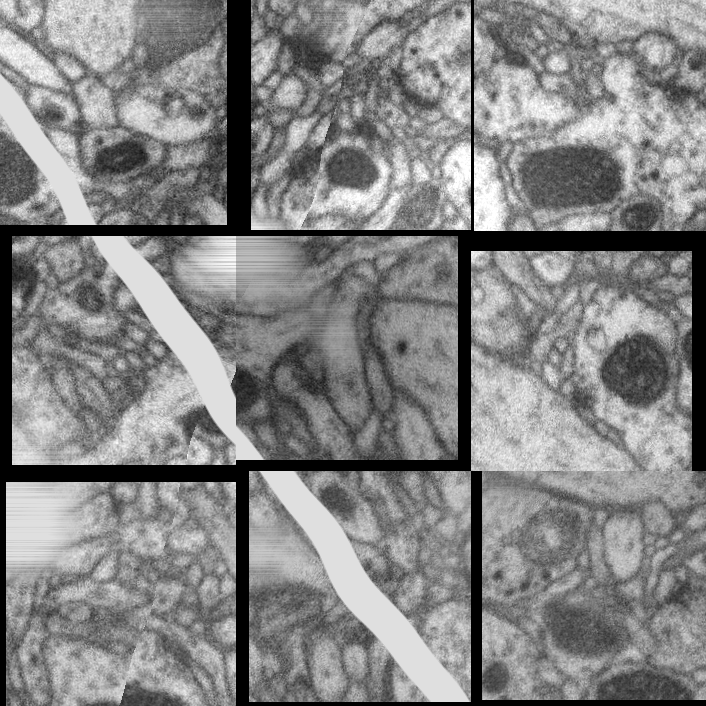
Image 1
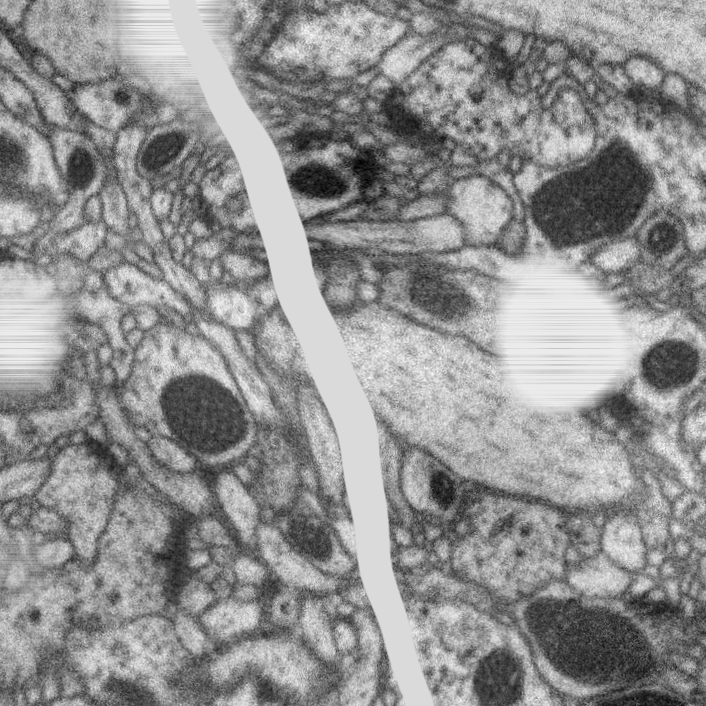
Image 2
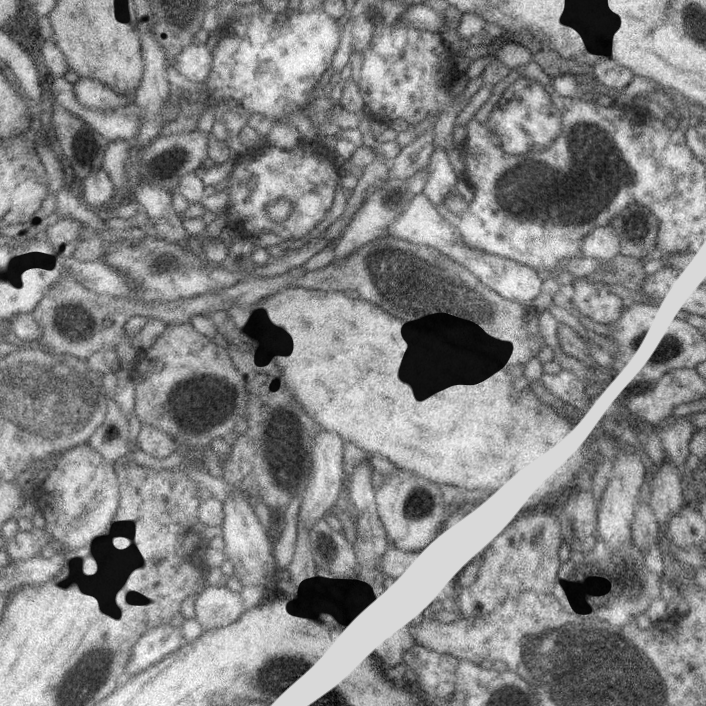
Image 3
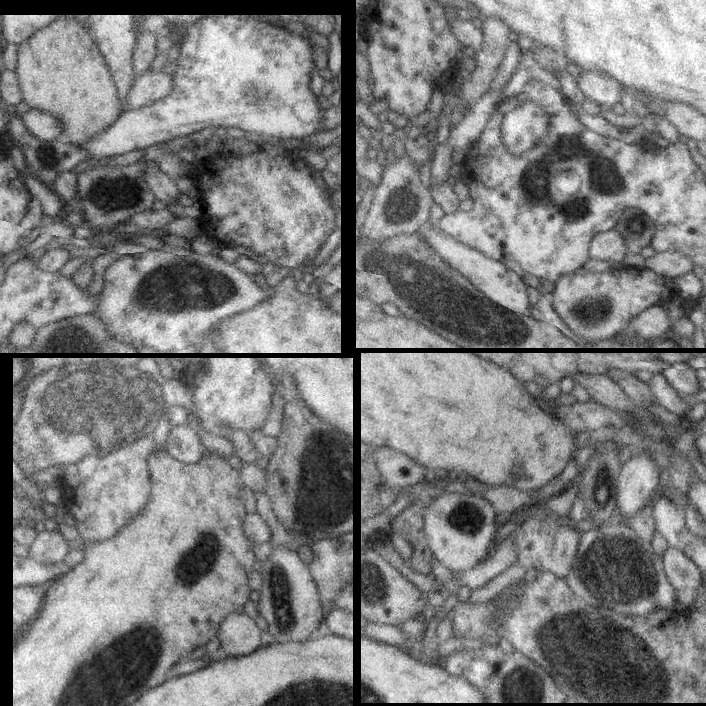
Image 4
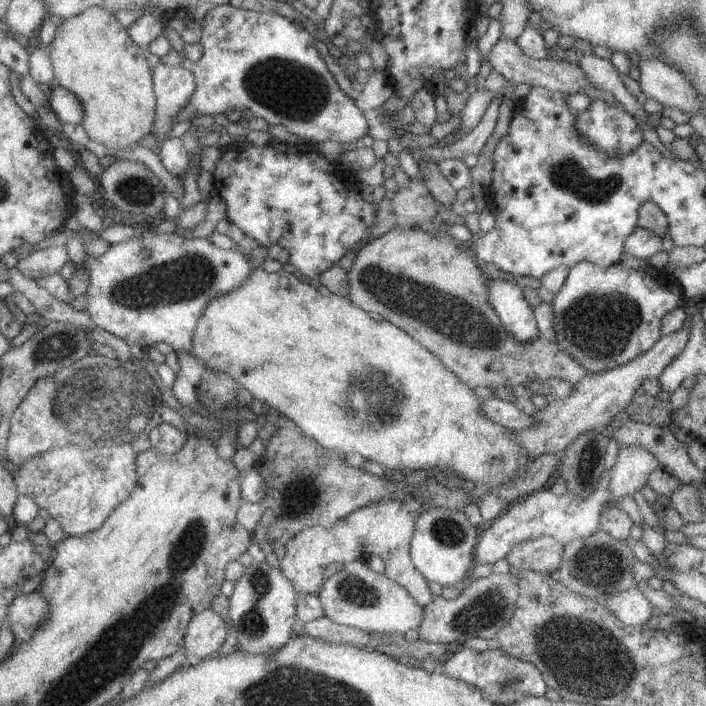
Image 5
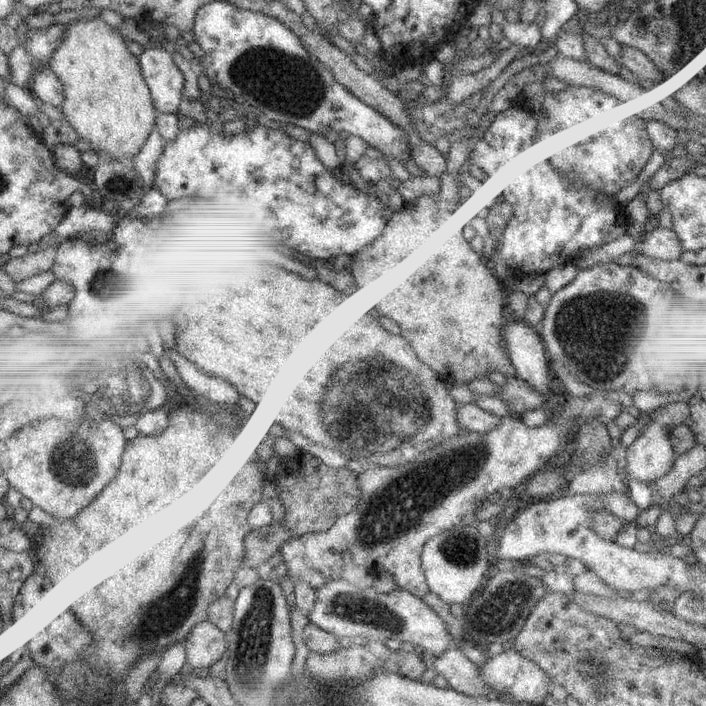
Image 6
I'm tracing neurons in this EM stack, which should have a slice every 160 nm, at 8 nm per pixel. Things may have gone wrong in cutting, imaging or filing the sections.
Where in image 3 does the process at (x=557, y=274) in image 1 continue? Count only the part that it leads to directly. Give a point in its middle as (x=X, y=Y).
(x=420, y=224)

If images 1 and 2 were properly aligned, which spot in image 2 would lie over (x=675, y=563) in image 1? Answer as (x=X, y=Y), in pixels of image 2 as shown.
(x=676, y=585)

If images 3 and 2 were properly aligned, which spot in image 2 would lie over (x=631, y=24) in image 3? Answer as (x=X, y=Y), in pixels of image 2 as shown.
(x=652, y=20)

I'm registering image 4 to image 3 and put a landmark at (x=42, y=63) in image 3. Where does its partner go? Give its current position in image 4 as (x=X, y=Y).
(x=3, y=94)

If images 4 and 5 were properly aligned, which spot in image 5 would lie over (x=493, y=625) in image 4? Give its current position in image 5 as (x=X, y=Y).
(x=476, y=624)

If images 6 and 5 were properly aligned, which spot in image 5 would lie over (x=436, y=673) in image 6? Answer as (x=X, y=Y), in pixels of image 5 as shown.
(x=429, y=665)

